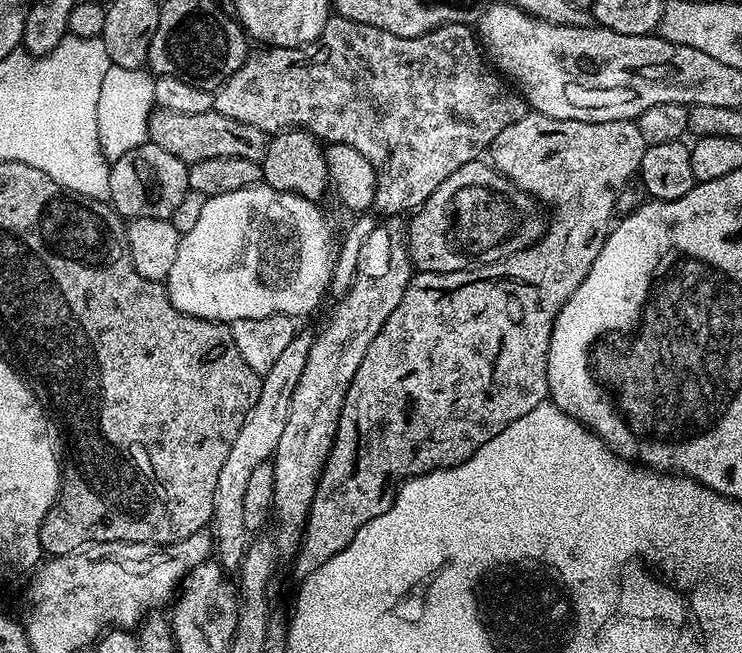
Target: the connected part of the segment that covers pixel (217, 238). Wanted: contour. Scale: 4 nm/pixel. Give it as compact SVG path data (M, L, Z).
M261 182L234 194L207 197L194 230L183 233L178 258L170 266L166 291L178 310L203 320L231 322L246 318L291 316L301 318L320 304L332 283L334 240L332 228L320 213L321 205L292 192L276 192Z

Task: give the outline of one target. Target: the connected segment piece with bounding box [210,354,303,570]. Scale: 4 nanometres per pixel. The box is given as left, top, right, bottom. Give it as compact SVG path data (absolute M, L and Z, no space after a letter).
M281 354L275 360L274 366L270 366L270 370L263 373L258 402L254 402L254 410L246 414L246 422L242 422L242 430L238 430L238 438L234 438L230 454L226 454L222 474L218 474L218 490L214 494L210 535L214 541L215 559L225 570L239 569L244 560L244 551L250 543L250 536L244 533L246 517L242 506L246 482L250 479L254 466L267 464L275 457L278 441L282 439L282 430L286 430L286 418L290 418L290 402L294 398L294 390L302 378L302 372L298 358L284 358Z

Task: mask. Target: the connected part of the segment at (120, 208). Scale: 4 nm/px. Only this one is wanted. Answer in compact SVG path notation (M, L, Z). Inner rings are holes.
M145 142L137 148L127 150L126 154L111 161L107 199L117 213L124 218L158 218L166 220L178 210L178 202L190 191L188 186L188 165L174 158L162 146Z

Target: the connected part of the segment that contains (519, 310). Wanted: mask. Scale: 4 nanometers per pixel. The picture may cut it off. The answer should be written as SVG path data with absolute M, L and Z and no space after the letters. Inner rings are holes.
M533 110L529 111L527 116L518 118L518 122L506 126L506 130L502 130L502 134L494 138L490 149L492 167L510 182L517 184L529 196L536 197L541 205L549 204L552 207L552 216L550 212L550 223L547 225L546 234L541 236L531 248L513 251L513 256L508 256L505 260L496 260L493 264L481 262L475 268L464 268L461 272L416 272L413 275L402 294L402 302L398 302L394 314L386 318L382 330L374 338L374 342L370 342L366 350L366 358L362 358L362 366L358 366L354 374L354 382L350 382L350 390L346 394L338 418L336 436L332 439L332 449L328 455L328 461L324 463L324 468L320 471L320 481L316 484L316 493L308 515L308 525L304 528L304 541L301 542L294 561L297 577L303 578L316 572L318 566L322 566L322 562L330 562L330 558L334 558L338 550L342 550L352 541L354 534L358 534L361 526L378 518L378 514L386 514L386 510L390 510L392 503L396 501L397 482L403 482L414 476L425 476L427 472L434 472L437 468L453 468L466 462L486 442L490 442L494 434L510 426L510 422L522 418L522 414L530 414L534 406L543 404L549 399L548 355L556 315L562 310L564 303L572 297L574 290L582 286L586 274L590 274L590 266L594 266L594 258L598 258L610 231L608 218L612 212L614 213L617 195L625 187L624 182L631 176L633 179L639 173L645 147L642 130L638 130L635 119L606 122L559 120L543 116Z

